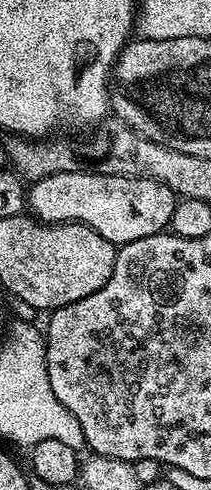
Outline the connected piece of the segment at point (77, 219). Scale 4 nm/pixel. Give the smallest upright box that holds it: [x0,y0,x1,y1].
[25,170,177,246]

